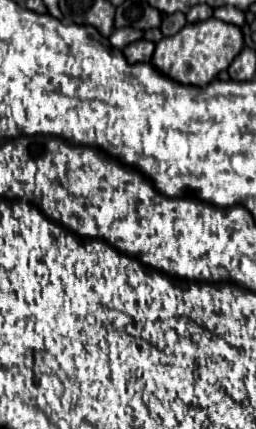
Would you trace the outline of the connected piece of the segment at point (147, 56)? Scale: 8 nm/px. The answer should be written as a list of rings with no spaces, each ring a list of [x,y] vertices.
[[[141,39],[141,41],[127,45],[123,49],[123,55],[127,57],[129,63],[149,63],[153,57],[153,51],[155,51],[155,45],[147,39]]]

